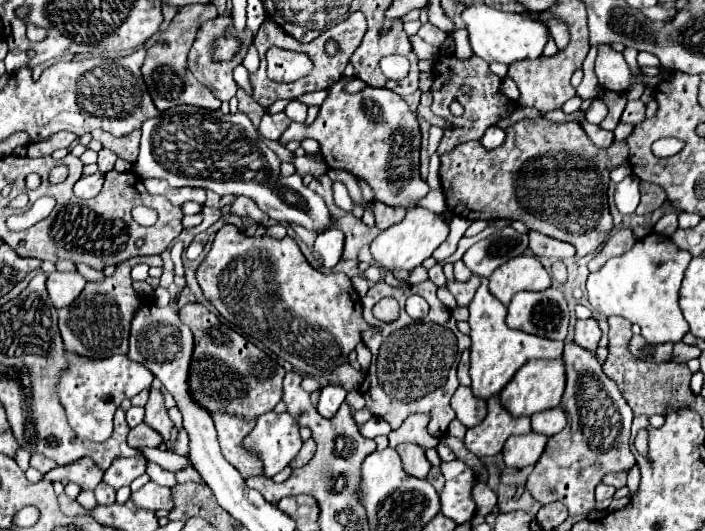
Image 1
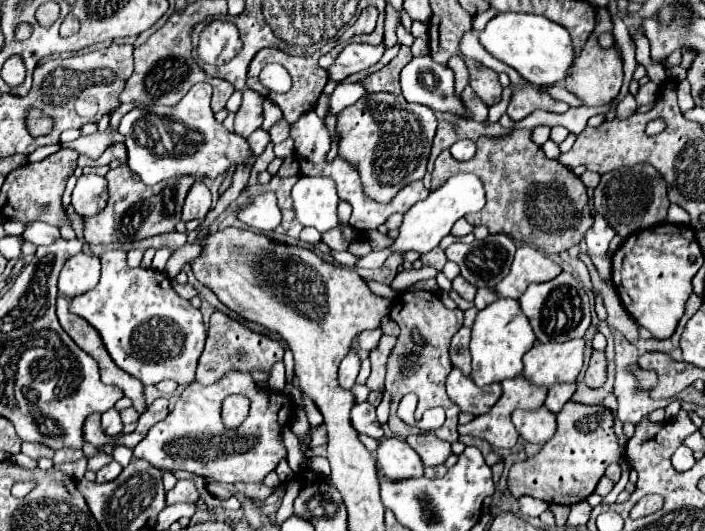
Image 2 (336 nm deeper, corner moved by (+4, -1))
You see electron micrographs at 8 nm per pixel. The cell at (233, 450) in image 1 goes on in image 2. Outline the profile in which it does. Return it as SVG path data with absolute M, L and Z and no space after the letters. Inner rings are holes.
M232 371L208 387L200 385L198 381L188 385L168 417L154 425L148 435L134 447L134 457L144 459L158 469L188 469L190 473L200 473L200 477L210 477L218 483L262 483L262 479L276 469L278 461L286 457L282 429L288 425L290 417L292 401L288 401L284 393L258 393L250 373ZM230 393L240 393L250 399L248 419L234 431L228 431L220 419L222 399Z

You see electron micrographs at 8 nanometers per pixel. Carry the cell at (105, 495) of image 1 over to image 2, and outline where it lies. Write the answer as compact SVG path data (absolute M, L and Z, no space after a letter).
M112 461L112 463L108 463L106 467L102 467L102 469L96 473L96 483L114 481L114 479L120 475L120 471L122 471L122 467L120 467L116 461Z

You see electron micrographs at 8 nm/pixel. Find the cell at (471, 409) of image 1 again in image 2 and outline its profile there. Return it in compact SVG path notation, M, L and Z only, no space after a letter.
M454 369L446 379L446 393L462 413L472 413L476 417L492 409L492 405L500 399L502 389L500 383L476 387L470 377L464 377L460 369Z

